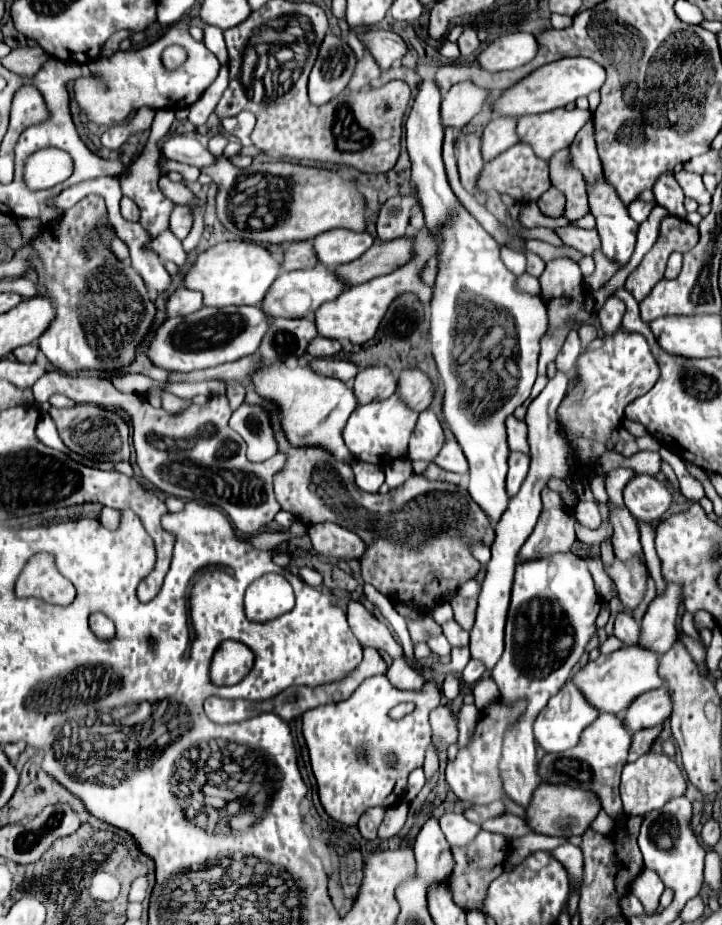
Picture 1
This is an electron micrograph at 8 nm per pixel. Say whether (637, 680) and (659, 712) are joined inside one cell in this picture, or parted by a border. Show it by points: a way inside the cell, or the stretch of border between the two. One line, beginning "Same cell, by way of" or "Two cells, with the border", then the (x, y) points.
Two cells, with the border (622, 717), (626, 713), (629, 704), (632, 704), (633, 700), (637, 699), (637, 696), (664, 685)

